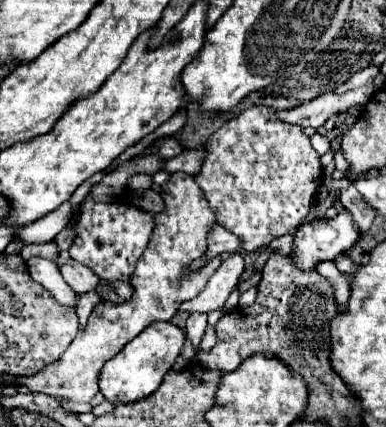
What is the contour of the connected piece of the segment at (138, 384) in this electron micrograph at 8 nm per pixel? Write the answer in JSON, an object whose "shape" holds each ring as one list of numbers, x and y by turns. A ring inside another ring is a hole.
{"shape":[[157,321,147,325,133,341,129,341,121,349,121,353,117,353,117,357,105,363,105,369,101,369,101,379,99,379,101,393,115,405,147,397,147,393,153,393,161,385,163,375,173,367,175,359,181,355,183,343,185,343,185,333,181,327,169,321,165,323]]}

